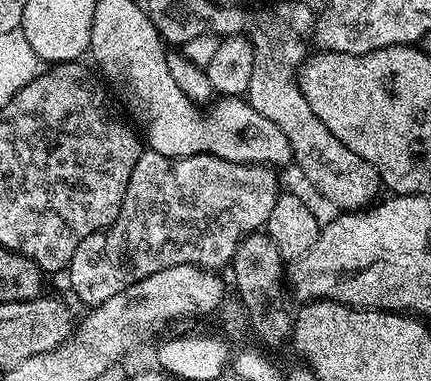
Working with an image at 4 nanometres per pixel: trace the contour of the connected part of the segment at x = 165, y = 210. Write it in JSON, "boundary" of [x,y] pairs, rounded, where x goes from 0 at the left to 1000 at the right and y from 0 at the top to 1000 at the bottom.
{"boundary":[[[339,391],[304,451],[304,472],[295,472],[295,504],[281,528],[276,567],[241,604],[225,604],[195,625],[183,651],[174,651],[155,701],[162,756],[179,769],[183,790],[213,808],[258,787],[258,777],[285,766],[304,745],[406,693],[441,688],[448,698],[478,703],[529,701],[552,635],[571,614],[603,606],[622,585],[647,507],[640,454],[645,449],[624,430],[538,425],[497,404],[390,415]]]}

